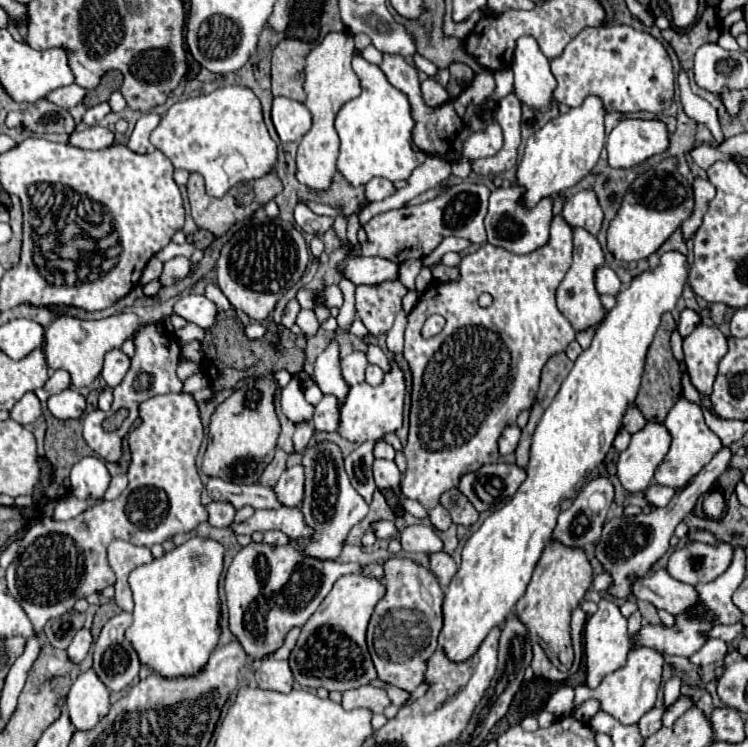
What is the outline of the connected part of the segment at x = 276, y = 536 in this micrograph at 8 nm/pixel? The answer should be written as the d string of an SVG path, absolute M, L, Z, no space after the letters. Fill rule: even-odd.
M268 530L268 532L264 532L264 542L266 544L288 544L290 538L280 530Z

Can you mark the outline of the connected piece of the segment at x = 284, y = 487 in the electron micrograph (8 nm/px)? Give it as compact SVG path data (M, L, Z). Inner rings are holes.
M302 466L286 468L274 484L274 494L282 506L300 506L302 502Z

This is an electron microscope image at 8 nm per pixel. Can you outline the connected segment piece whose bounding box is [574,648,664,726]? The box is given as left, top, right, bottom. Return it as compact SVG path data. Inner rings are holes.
M638 648L638 650L630 650L628 654L628 660L626 664L608 674L596 688L588 688L586 684L578 686L576 688L576 700L574 700L574 706L582 704L584 700L598 700L600 702L600 710L608 712L610 716L614 716L618 722L630 726L630 724L638 724L638 720L650 712L654 708L654 702L656 702L656 692L658 692L658 686L660 686L660 674L662 674L662 664L664 664L664 658L656 652L656 650L650 650L650 648Z

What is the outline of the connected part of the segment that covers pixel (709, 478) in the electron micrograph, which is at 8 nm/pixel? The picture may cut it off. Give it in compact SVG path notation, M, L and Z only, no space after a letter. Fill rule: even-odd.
M724 446L696 476L694 480L684 486L682 490L676 492L676 496L670 500L668 506L664 508L652 508L650 514L638 514L638 516L622 516L622 518L614 518L610 522L604 524L602 528L602 538L600 544L596 546L596 558L604 564L606 570L610 570L610 574L614 574L614 586L610 586L610 594L618 596L618 598L626 598L630 594L630 590L626 590L626 574L630 574L630 570L642 570L642 574L646 574L646 570L650 570L650 566L662 558L668 550L668 540L672 538L676 526L684 520L684 516L688 516L696 504L696 500L710 492L712 484L718 480L718 476L730 466L730 458L732 458L732 450L728 446Z

